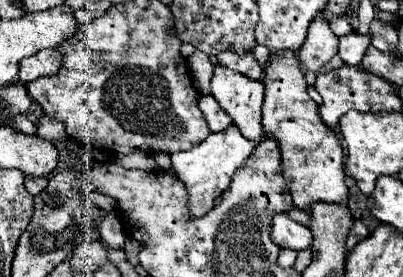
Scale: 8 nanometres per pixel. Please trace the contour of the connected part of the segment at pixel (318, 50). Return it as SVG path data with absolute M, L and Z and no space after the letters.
M317 17L309 25L307 39L299 49L299 59L307 71L317 73L337 53L337 47L339 37L329 29L325 17Z

